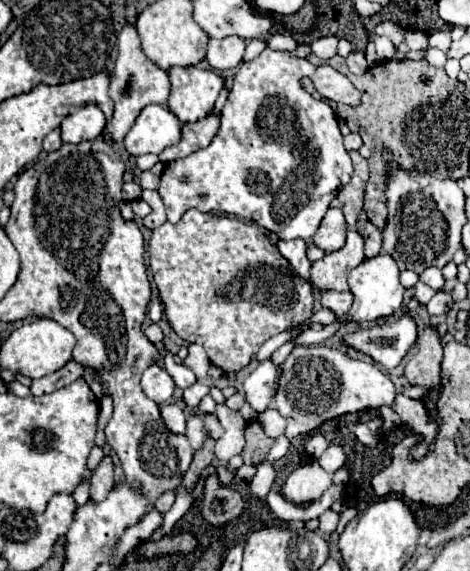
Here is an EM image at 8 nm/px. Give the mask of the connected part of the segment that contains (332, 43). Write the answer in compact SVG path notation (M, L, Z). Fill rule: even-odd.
M326 36L326 38L318 38L310 44L312 48L312 54L318 56L320 60L328 60L332 56L336 56L336 44L338 44L338 38L336 36Z

